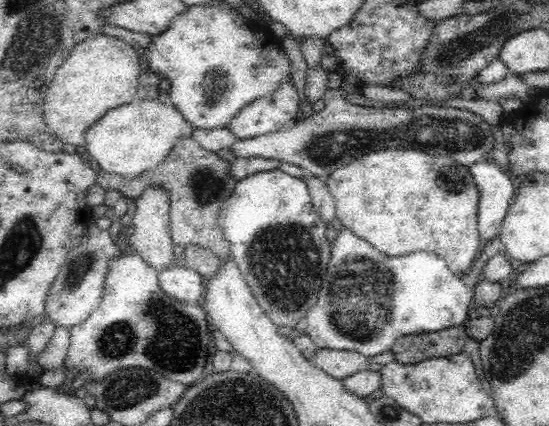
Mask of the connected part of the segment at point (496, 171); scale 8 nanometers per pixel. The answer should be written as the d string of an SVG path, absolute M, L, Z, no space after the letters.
M491 158L475 162L469 171L479 190L478 230L481 248L500 232L508 207L514 198L509 172Z

